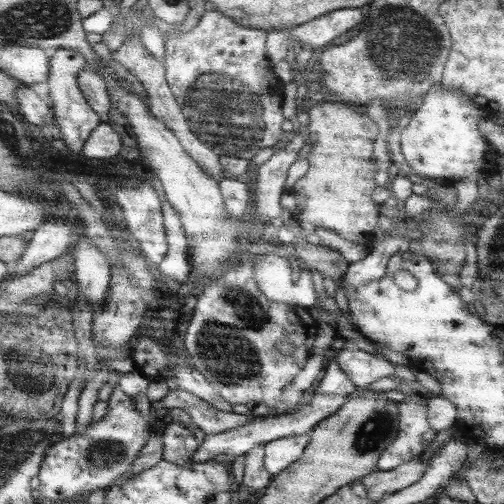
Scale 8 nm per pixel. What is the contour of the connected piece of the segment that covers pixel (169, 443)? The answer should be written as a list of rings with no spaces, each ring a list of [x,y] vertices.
[[[171,422],[161,433],[163,440],[162,460],[176,469],[190,467],[191,454],[197,449],[199,436],[192,428],[184,428],[179,422]]]

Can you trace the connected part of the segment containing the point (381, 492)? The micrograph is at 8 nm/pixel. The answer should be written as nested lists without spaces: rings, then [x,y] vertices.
[[[426,457],[409,460],[409,462],[405,462],[405,464],[396,466],[388,471],[373,468],[371,472],[362,476],[359,482],[363,484],[367,491],[365,497],[376,501],[382,496],[401,490],[403,487],[408,487],[416,480],[419,480],[427,467]]]

